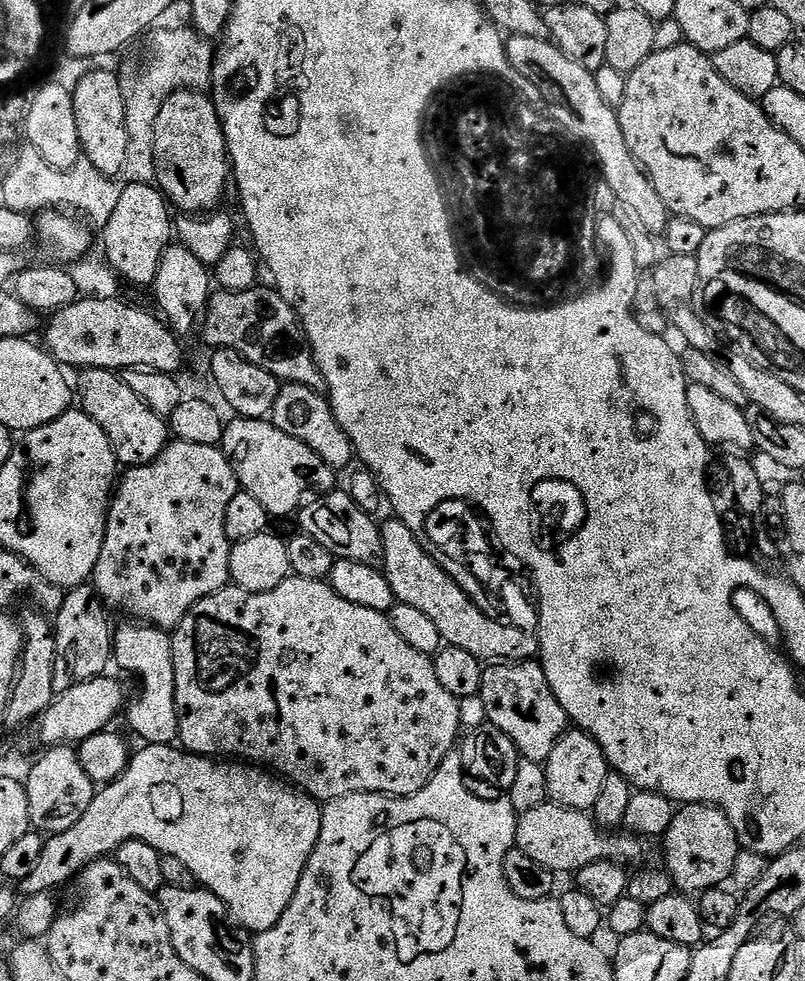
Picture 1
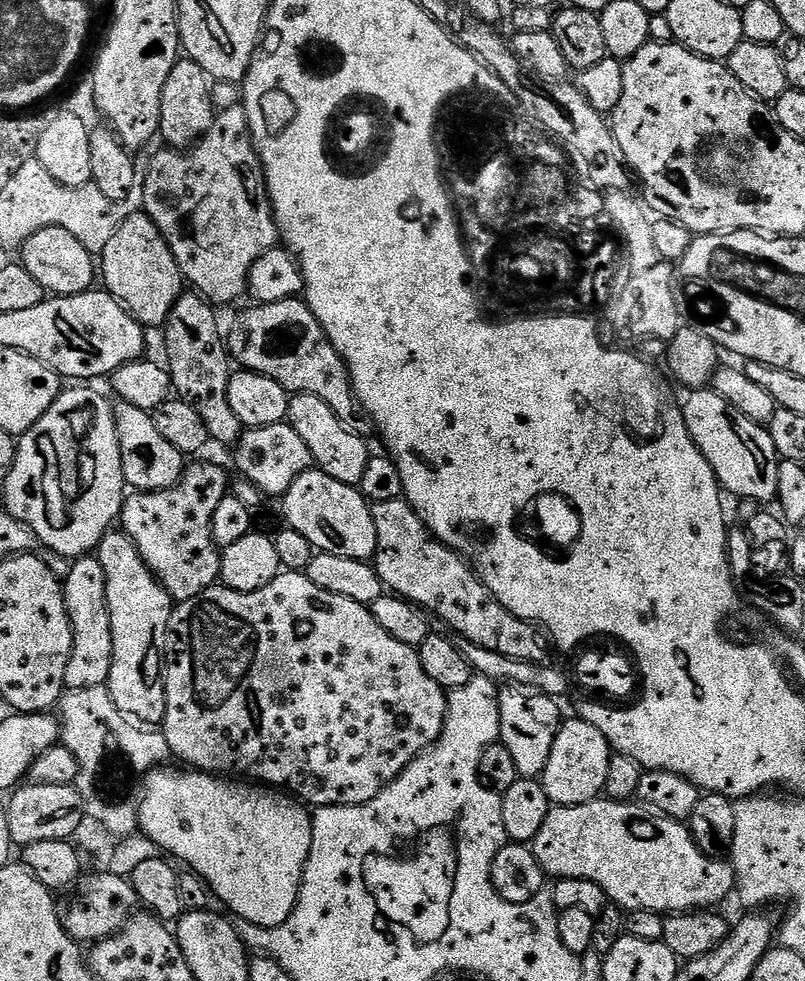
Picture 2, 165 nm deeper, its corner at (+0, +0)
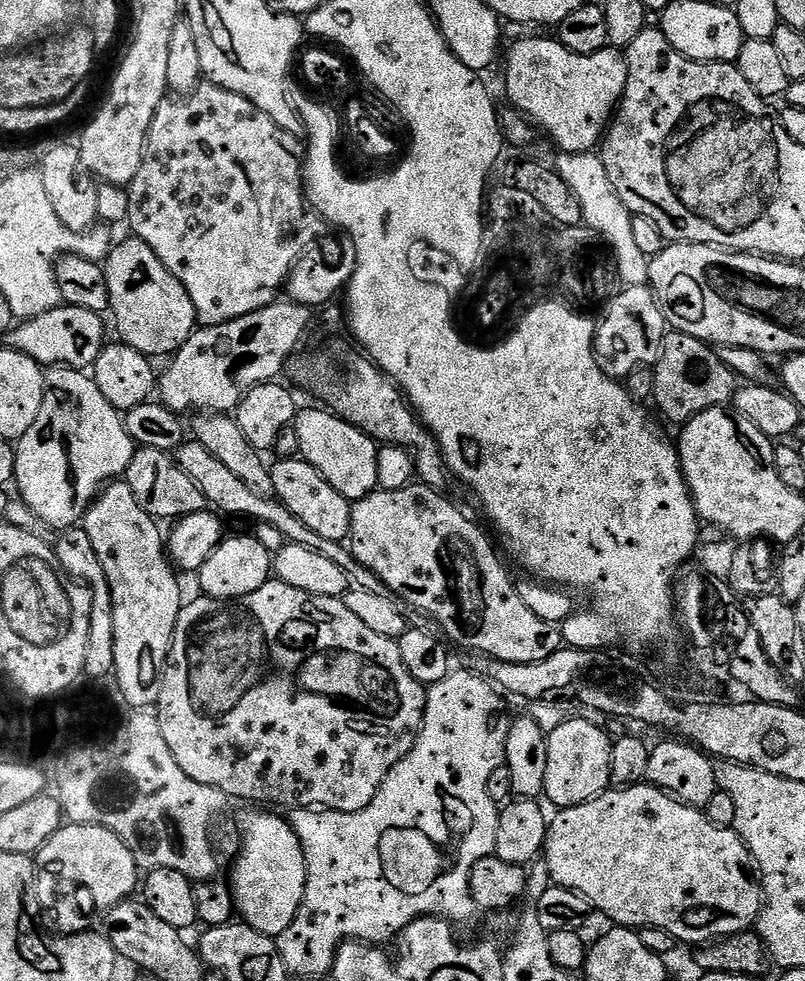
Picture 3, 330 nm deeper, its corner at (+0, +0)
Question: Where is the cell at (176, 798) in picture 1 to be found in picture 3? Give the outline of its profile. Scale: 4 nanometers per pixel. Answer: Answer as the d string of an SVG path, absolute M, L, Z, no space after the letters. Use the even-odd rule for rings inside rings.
M252 810L248 817L240 824L240 857L236 860L236 865L232 868L232 880L230 879L230 887L232 889L232 897L236 899L236 910L239 919L250 925L254 930L258 930L262 934L278 938L286 930L286 926L290 926L290 922L294 922L294 918L298 914L298 910L302 906L302 898L306 894L306 858L304 857L304 851L300 845L300 839L298 838L294 829L292 829L291 823L287 819L284 820L280 816L275 816L275 811L272 810Z

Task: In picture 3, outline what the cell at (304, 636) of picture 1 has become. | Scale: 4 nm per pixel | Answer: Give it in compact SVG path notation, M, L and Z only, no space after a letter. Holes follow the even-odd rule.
M275 578L254 590L254 594L240 600L199 599L189 604L187 601L180 609L168 660L159 682L158 715L162 738L166 738L170 754L174 754L174 762L178 762L178 766L182 766L182 770L186 770L194 782L202 782L202 786L214 786L214 790L228 798L233 796L236 800L253 800L256 806L281 804L287 810L314 808L329 812L353 812L370 806L386 774L390 774L390 770L394 770L394 766L398 766L398 762L410 754L424 724L424 707L428 694L425 685L414 679L410 670L406 670L399 643L370 630L370 626L346 610L343 599L315 596Z

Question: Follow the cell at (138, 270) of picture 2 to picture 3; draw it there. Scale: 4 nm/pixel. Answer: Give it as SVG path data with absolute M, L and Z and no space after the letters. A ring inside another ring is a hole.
M127 238L115 245L102 267L106 286L110 290L110 316L116 319L116 332L121 341L143 356L171 357L191 337L198 327L194 302L186 294L186 286L162 266L158 254L146 242Z

